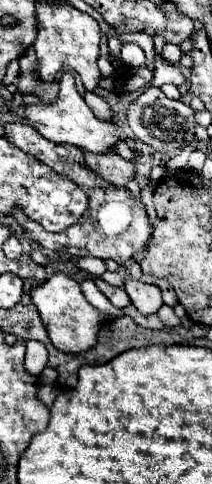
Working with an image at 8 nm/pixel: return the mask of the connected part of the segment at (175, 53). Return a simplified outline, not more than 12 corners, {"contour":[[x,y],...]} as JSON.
{"contour":[[164,44],[162,56],[178,64],[182,50],[176,44]]}

